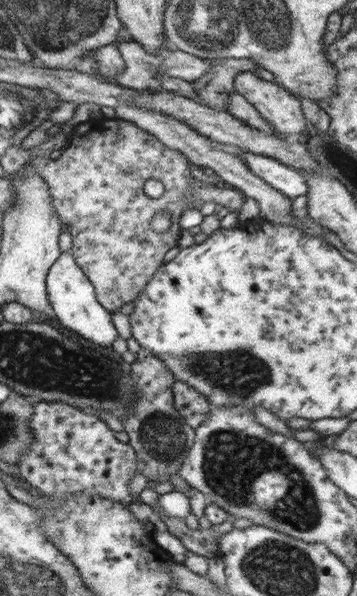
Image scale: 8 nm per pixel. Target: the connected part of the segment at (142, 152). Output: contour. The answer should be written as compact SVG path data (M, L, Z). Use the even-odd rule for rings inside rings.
M90 118L88 121L74 127L69 144L62 149L62 154L59 158L51 159L47 156L41 156L31 159L30 170L38 170L38 175L44 177L45 182L48 184L49 192L51 192L52 195L53 206L56 208L57 216L60 217L60 223L64 226L65 230L68 230L69 234L71 234L72 244L69 251L75 257L76 263L80 265L83 271L87 274L89 281L91 281L93 286L96 288L95 295L99 298L100 303L103 304L106 309L117 311L120 306L131 303L135 299L139 298L140 292L149 284L149 280L153 280L157 270L169 261L165 260L167 251L178 245L180 231L182 230L181 225L179 224L179 219L181 218L183 211L186 209L186 198L188 198L186 192L194 190L194 199L192 200L193 206L202 206L205 202L215 202L215 204L226 206L230 212L239 210L241 206L243 206L243 203L248 199L245 196L245 193L242 193L238 189L229 187L228 185L210 187L209 183L202 183L201 180L197 179L197 172L193 172L193 163L189 164L189 162L190 160L188 159L188 156L185 156L184 152L168 148L168 146L163 145L163 143L161 143L152 133L146 132L135 123L117 118ZM149 178L159 179L161 180L161 184L163 184L165 191L159 198L151 198L143 191L143 185L147 180L149 180ZM160 210L170 212L171 226L169 231L165 233L154 232L150 227L150 220L154 217L154 214Z

